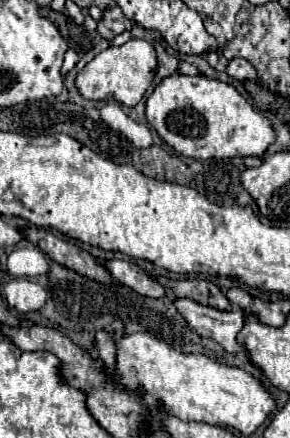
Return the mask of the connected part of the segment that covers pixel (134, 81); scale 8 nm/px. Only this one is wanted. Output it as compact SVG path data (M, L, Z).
M129 39L121 47L107 47L95 55L75 77L75 85L85 99L91 101L119 101L127 107L133 107L141 101L149 89L157 67L157 55L149 41Z

